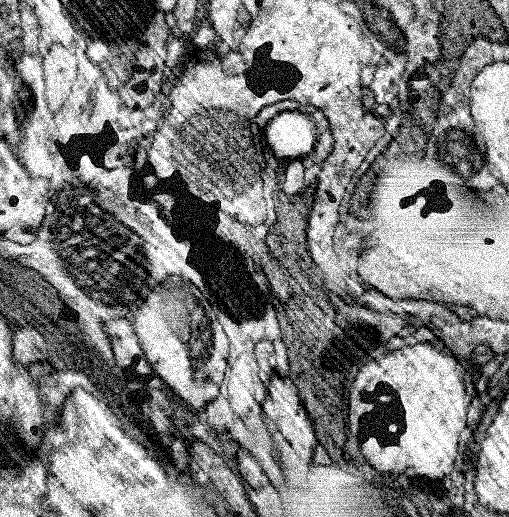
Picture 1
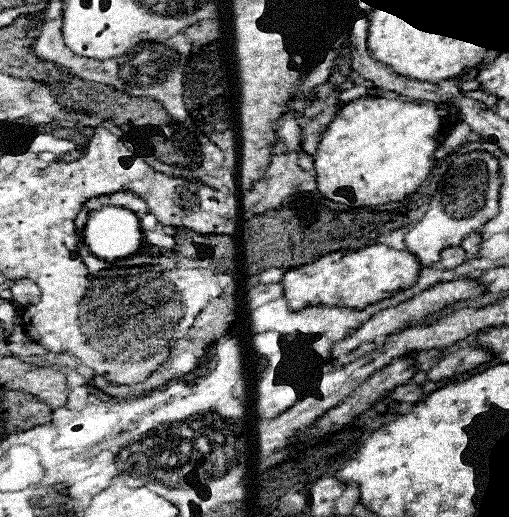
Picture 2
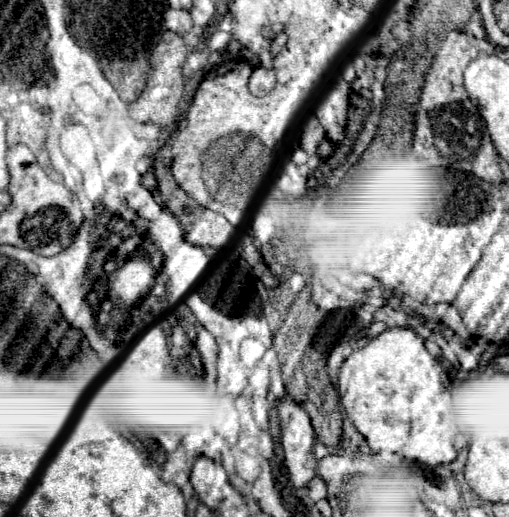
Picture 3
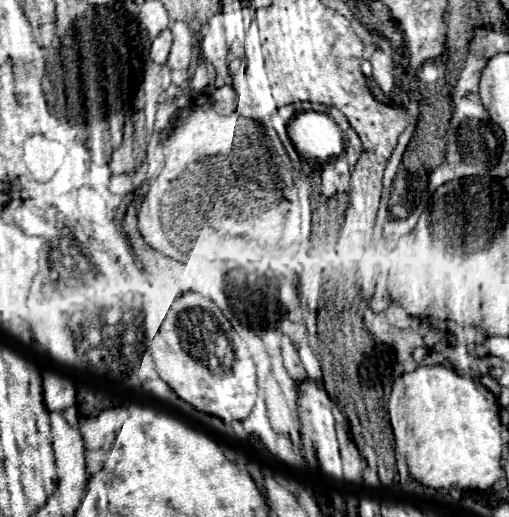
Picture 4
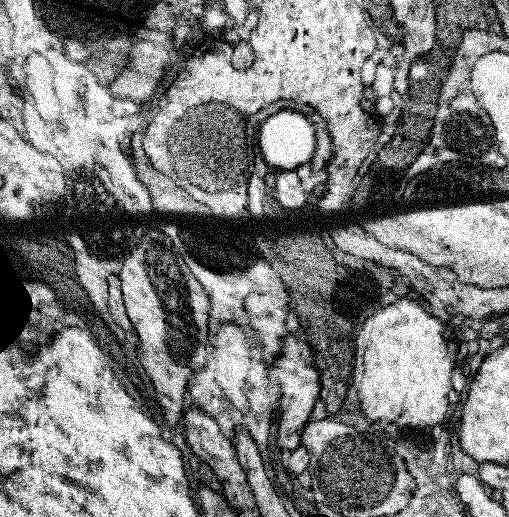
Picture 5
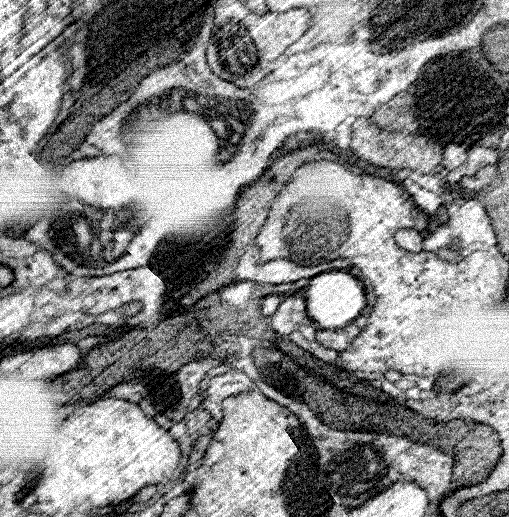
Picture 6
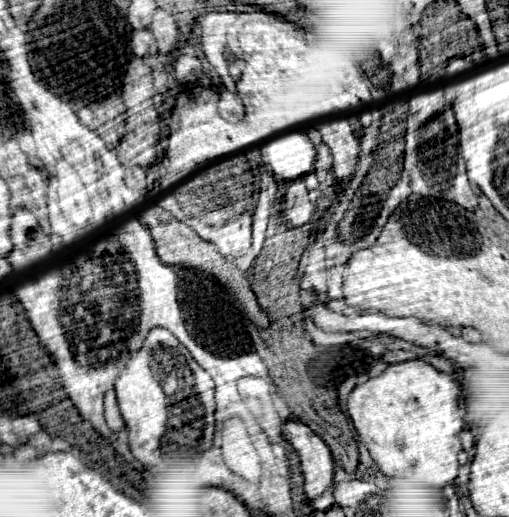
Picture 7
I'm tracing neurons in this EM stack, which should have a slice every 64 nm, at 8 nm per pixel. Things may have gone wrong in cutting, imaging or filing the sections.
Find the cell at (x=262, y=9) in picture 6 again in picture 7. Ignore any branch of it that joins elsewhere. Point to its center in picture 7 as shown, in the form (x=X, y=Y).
(x=0, y=267)

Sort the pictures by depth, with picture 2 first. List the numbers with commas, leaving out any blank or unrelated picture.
2, 4, 1, 5, 7, 3, 6

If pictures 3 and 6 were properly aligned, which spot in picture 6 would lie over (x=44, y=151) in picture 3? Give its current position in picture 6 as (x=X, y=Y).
(x=313, y=40)

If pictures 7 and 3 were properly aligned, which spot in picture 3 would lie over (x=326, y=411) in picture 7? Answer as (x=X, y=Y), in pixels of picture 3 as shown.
(x=315, y=379)

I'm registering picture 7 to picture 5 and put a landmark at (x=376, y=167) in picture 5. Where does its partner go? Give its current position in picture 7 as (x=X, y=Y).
(x=366, y=184)

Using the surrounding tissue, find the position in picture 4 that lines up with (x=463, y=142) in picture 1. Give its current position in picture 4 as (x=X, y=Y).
(x=480, y=130)

